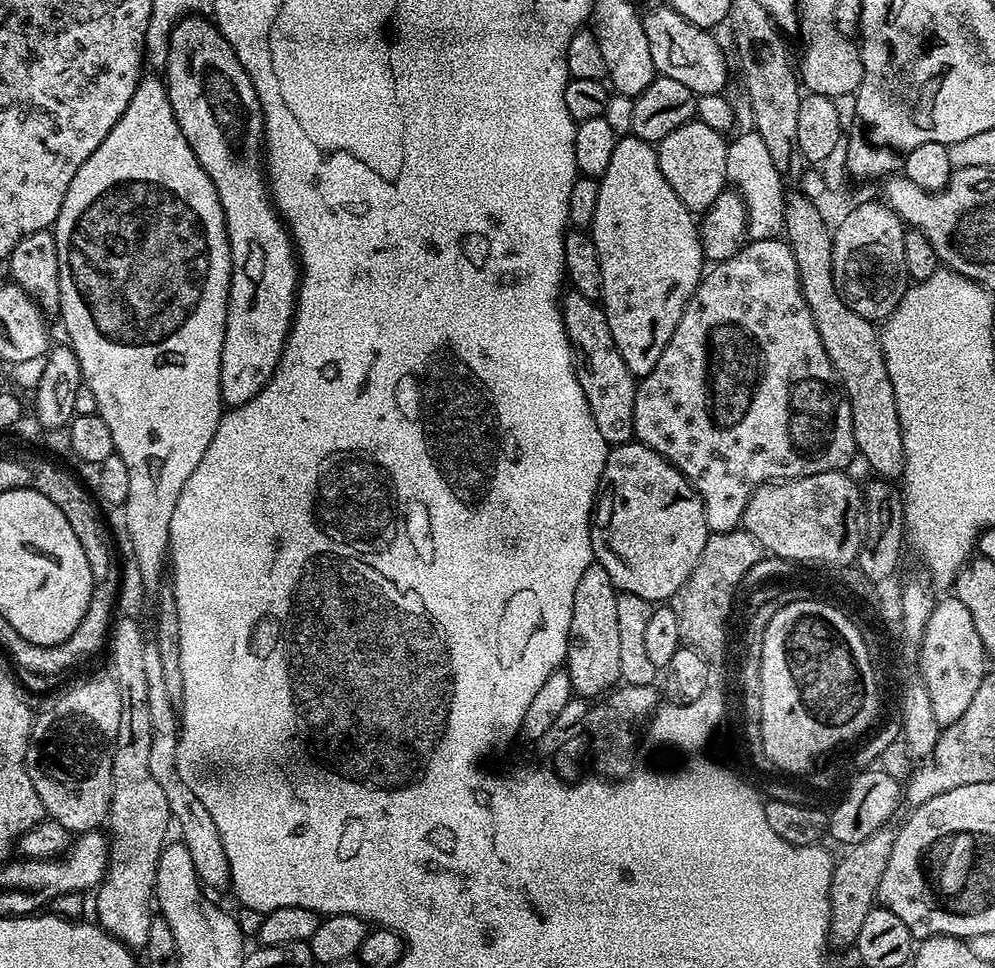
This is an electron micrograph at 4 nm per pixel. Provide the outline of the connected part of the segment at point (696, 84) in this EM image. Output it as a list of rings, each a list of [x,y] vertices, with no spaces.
[[[657,6],[643,17],[646,38],[650,42],[650,54],[654,58],[654,66],[661,76],[675,78],[682,82],[682,86],[690,86],[697,97],[723,93],[724,83],[728,80],[728,64],[724,61],[724,52],[718,41],[712,37],[713,33],[706,28],[699,28],[691,24],[682,14],[678,14]]]

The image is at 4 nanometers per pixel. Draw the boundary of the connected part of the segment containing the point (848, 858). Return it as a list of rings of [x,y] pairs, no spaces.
[[[888,826],[878,829],[862,843],[851,845],[845,851],[848,853],[841,860],[835,861],[830,886],[830,922],[828,923],[828,932],[835,943],[837,940],[840,944],[855,945],[858,930],[862,930],[862,921],[877,903],[882,870],[886,868],[890,850],[896,841],[896,832],[890,829],[891,827]]]

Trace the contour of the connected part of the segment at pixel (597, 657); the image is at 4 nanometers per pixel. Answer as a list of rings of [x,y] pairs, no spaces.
[[[595,562],[583,571],[574,590],[564,666],[571,680],[572,691],[579,697],[599,697],[620,680],[617,595],[618,590],[610,582],[606,570]]]

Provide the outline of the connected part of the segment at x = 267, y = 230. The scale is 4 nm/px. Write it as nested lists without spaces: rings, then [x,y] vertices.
[[[191,14],[184,16],[183,19],[176,21],[171,34],[169,34],[169,52],[168,65],[166,67],[166,87],[168,90],[168,101],[174,110],[174,118],[186,138],[190,142],[190,150],[198,158],[202,170],[214,182],[214,190],[218,190],[218,198],[222,202],[224,211],[224,225],[228,231],[228,245],[232,255],[232,285],[228,288],[228,317],[226,318],[226,334],[224,335],[224,345],[222,346],[222,362],[220,363],[220,398],[225,405],[235,406],[244,404],[250,398],[254,398],[266,386],[266,382],[272,377],[273,370],[276,369],[276,363],[280,360],[280,355],[284,353],[284,346],[288,342],[288,331],[292,329],[292,322],[296,310],[296,293],[298,291],[298,260],[294,255],[294,245],[291,235],[284,223],[280,219],[273,203],[272,197],[268,191],[266,183],[266,161],[262,155],[264,146],[264,112],[260,108],[260,100],[256,97],[254,86],[234,50],[226,42],[226,38],[221,34],[220,29],[216,27],[211,19],[205,18],[200,14]]]

